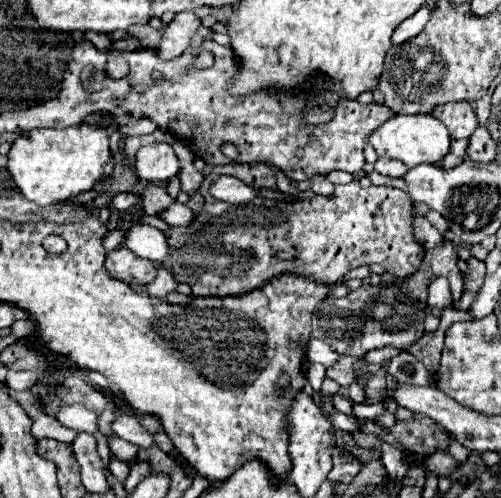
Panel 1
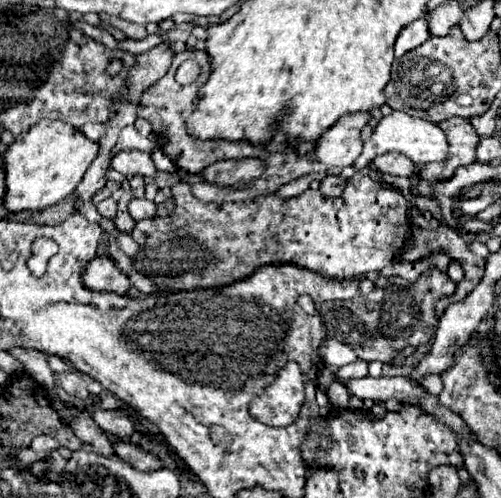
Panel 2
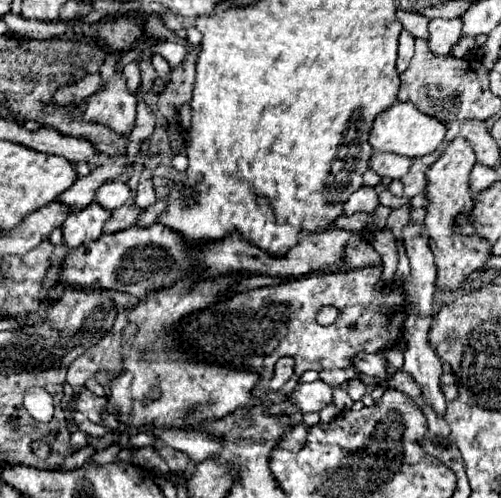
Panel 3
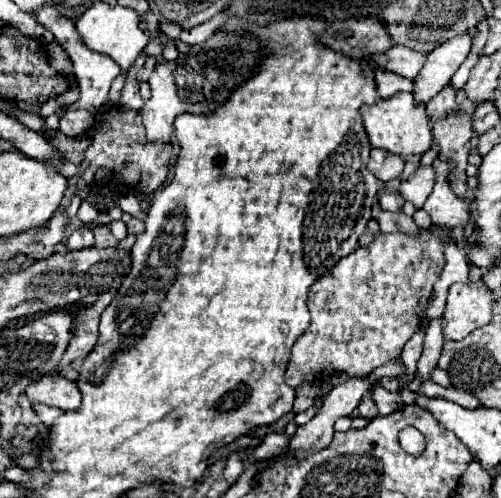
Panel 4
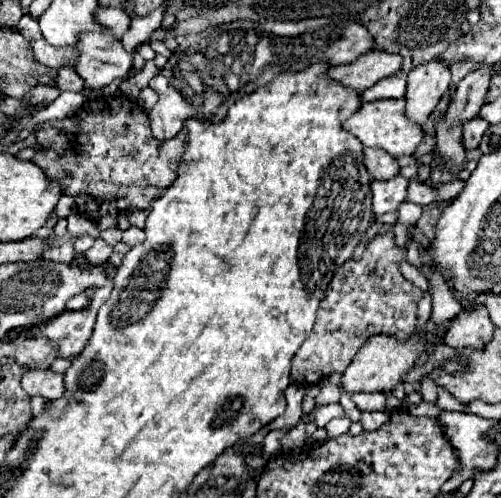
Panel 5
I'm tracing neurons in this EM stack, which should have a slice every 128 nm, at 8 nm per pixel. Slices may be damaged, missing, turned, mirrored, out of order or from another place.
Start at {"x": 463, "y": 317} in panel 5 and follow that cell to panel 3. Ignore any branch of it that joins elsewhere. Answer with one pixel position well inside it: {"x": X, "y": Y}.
{"x": 457, "y": 257}

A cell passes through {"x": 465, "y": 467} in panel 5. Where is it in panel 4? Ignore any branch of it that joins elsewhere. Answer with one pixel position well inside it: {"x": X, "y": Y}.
{"x": 487, "y": 434}

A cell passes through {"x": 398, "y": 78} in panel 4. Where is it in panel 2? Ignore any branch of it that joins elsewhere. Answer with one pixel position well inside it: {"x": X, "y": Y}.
{"x": 412, "y": 37}

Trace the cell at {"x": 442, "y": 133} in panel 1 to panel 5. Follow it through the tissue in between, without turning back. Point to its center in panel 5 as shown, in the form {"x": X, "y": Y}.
{"x": 379, "y": 124}

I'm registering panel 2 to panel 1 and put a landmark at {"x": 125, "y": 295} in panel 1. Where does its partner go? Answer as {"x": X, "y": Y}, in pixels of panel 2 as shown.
{"x": 113, "y": 296}

